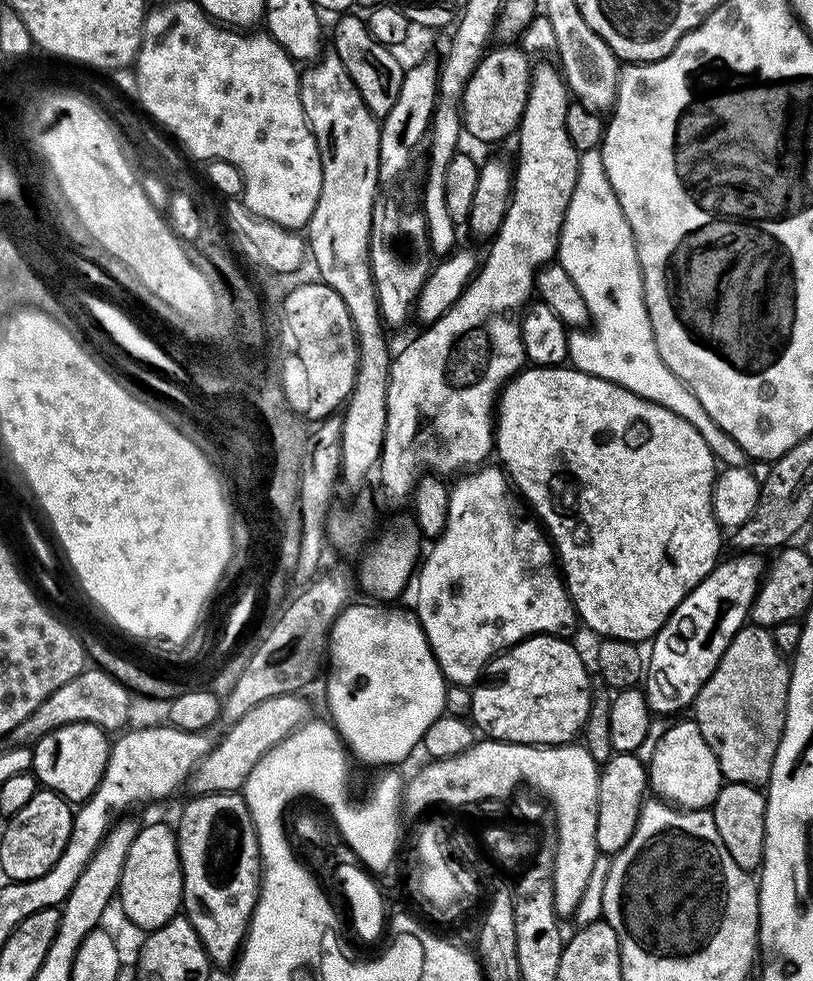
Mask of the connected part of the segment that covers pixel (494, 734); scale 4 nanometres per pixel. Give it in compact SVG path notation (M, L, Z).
M560 634L528 636L489 662L487 679L471 689L470 709L471 723L479 731L481 728L487 739L551 746L573 743L583 733L594 680L588 677L579 650L564 638Z

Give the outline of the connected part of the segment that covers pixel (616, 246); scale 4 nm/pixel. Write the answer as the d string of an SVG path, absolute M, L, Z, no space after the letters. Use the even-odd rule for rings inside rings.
M599 151L580 153L576 185L570 198L570 206L564 215L564 224L560 228L558 263L566 270L566 274L580 291L588 307L591 323L593 325L596 323L596 329L593 332L576 330L569 335L568 360L571 367L591 376L614 382L658 406L666 406L666 410L678 414L678 418L686 418L686 422L690 422L690 426L694 426L694 430L698 430L698 434L706 438L706 446L710 446L714 458L724 468L748 468L750 457L746 454L746 450L742 450L742 446L738 446L738 442L734 442L734 438L730 438L730 434L726 434L726 430L722 430L722 426L718 426L718 422L714 422L710 414L706 414L706 410L698 402L692 390L672 373L670 366L666 366L666 362L662 362L658 354L658 346L654 342L652 333L652 323L644 301L644 279L640 273L636 243L632 237L626 214L610 186L610 180L606 178L606 170L602 166Z

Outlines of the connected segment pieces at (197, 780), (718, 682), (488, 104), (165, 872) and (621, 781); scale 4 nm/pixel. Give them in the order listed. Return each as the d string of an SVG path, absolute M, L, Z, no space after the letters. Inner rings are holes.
M295 692L281 696L268 697L258 702L248 713L243 714L240 721L225 731L220 745L216 744L211 751L205 753L203 759L191 770L186 781L186 788L192 791L193 797L210 796L213 792L236 792L243 789L250 770L254 770L257 762L275 746L295 732L301 724L309 719L308 704L303 695Z
M749 623L740 628L738 634L734 634L730 646L726 646L726 654L722 654L718 666L714 666L714 674L710 674L710 678L706 678L706 682L698 690L694 701L694 719L698 730L702 730L702 738L706 738L706 746L714 750L721 777L727 783L767 785L774 766L774 754L778 754L786 726L789 675L789 661L781 655L771 631Z
M502 48L502 49L496 50L494 52L489 51L485 55L484 64L480 64L478 67L476 67L475 73L469 80L468 85L466 86L466 90L464 91L464 98L462 101L462 128L463 128L463 131L465 133L467 133L467 135L469 132L469 134L474 139L480 140L482 142L494 142L496 140L500 140L500 139L506 137L510 133L512 133L512 135L513 135L517 131L517 128L519 127L520 119L523 116L524 101L528 97L528 87L530 84L531 84L530 64L527 64L527 62L524 59L518 58L516 56L512 56L512 52L508 48ZM498 95L501 95L500 98L501 98L503 104L506 106L506 108L496 108L496 100L498 98Z
M148 824L139 829L128 851L118 892L132 892L128 904L118 904L125 921L132 921L132 912L156 912L164 904L172 904L179 913L184 899L184 872L180 868L180 849L176 833L164 824ZM136 888L144 888L144 896L136 896ZM156 888L172 888L172 896L156 896Z
M617 752L600 768L598 790L598 830L596 846L601 853L621 852L630 842L636 827L642 823L640 811L644 808L644 795L649 795L648 769L643 759L635 752Z

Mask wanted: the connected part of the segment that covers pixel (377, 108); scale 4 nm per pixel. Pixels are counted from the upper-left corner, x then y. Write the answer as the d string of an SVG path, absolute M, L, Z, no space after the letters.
M344 14L337 19L340 21L336 24L336 45L334 45L334 51L346 66L346 70L358 90L358 94L362 94L362 102L366 102L366 106L372 111L373 116L383 118L393 109L395 99L398 98L399 91L402 90L406 68L405 65L400 65L399 58L392 53L395 51L393 51L389 45L379 44L375 38L368 33L367 23L365 23L361 17L359 20L358 17L352 15L353 14Z

